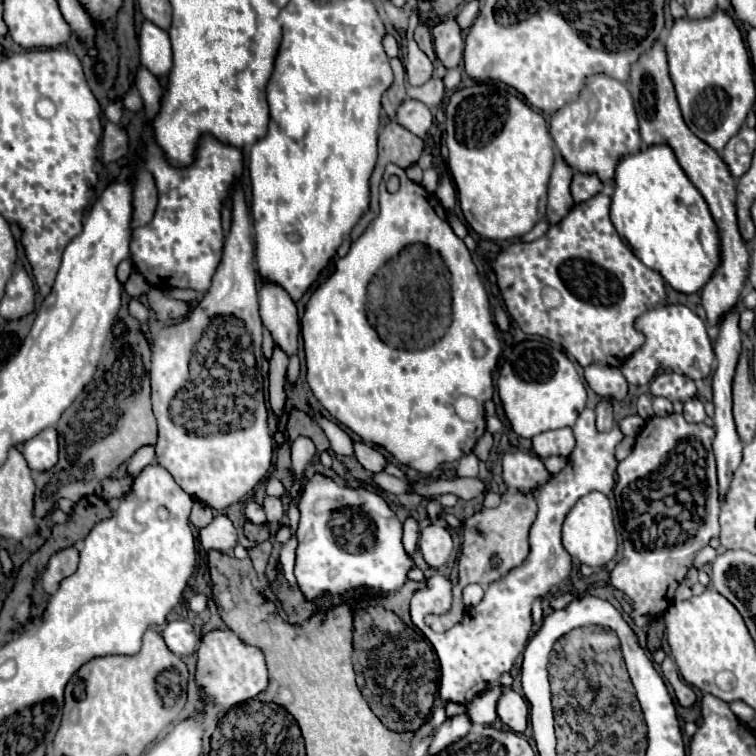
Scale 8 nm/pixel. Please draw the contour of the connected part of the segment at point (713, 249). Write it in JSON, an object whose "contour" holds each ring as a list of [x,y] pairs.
{"contour":[[[649,145],[643,147],[639,153],[621,157],[613,179],[611,221],[619,235],[629,243],[633,253],[647,267],[659,271],[663,279],[681,293],[695,293],[697,289],[701,289],[719,265],[719,237],[715,221],[703,195],[689,181],[669,145]]]}

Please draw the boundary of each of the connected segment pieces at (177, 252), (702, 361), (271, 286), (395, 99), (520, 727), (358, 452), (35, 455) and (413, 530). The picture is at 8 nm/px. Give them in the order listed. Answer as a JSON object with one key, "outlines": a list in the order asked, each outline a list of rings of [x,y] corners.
{"outlines":[[[[147,137],[145,167],[153,173],[159,205],[151,223],[137,227],[131,241],[131,261],[151,287],[169,289],[183,287],[199,293],[209,291],[213,273],[221,263],[223,231],[221,209],[227,197],[233,195],[235,183],[243,175],[243,155],[239,149],[205,137],[199,147],[197,161],[185,169],[173,169],[165,163],[159,147]]],[[[663,305],[643,313],[635,327],[645,333],[645,345],[637,349],[623,365],[621,373],[633,385],[647,385],[651,381],[651,371],[655,373],[661,367],[669,367],[675,373],[687,375],[693,381],[707,379],[711,375],[711,365],[715,359],[713,343],[707,335],[705,323],[685,305]]],[[[261,279],[259,311],[263,325],[271,331],[275,345],[287,355],[297,353],[299,345],[299,315],[293,297],[277,283]]],[[[391,59],[391,67],[393,67],[395,81],[383,93],[383,109],[385,109],[389,119],[395,119],[399,105],[407,99],[407,91],[405,91],[405,67],[403,67],[403,63],[399,59]]],[[[513,689],[505,691],[497,703],[497,715],[499,719],[511,727],[517,733],[523,733],[527,729],[527,719],[529,719],[529,707],[525,699],[515,693]]],[[[365,443],[353,445],[353,457],[371,473],[379,473],[385,467],[385,457]]],[[[53,427],[41,431],[37,437],[31,437],[21,445],[21,453],[31,471],[47,471],[57,463],[59,439]]],[[[407,519],[405,525],[403,525],[403,545],[405,545],[405,551],[409,553],[409,557],[415,555],[415,549],[417,549],[417,537],[419,537],[417,521],[415,521],[415,519]]]]}

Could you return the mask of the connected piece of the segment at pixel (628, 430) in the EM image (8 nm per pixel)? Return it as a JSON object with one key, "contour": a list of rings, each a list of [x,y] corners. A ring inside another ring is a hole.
{"contour":[[[632,415],[619,421],[618,425],[625,436],[635,438],[643,429],[645,421],[638,415]]]}

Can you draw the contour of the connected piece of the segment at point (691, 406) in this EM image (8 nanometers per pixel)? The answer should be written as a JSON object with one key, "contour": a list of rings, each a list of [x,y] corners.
{"contour":[[[689,399],[685,405],[683,405],[683,415],[689,423],[701,423],[707,415],[705,415],[705,409],[703,409],[703,403],[699,399]]]}

